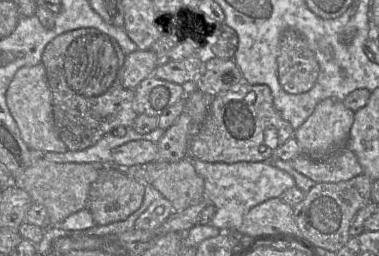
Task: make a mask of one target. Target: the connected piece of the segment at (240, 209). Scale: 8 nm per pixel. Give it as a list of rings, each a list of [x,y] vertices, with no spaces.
[[[190,155],[187,159],[204,180],[205,198],[216,208],[211,225],[221,232],[238,231],[245,215],[253,207],[271,198],[280,198],[286,190],[296,186],[290,174],[269,162],[207,163]]]

